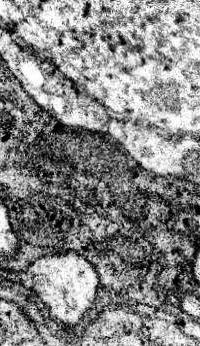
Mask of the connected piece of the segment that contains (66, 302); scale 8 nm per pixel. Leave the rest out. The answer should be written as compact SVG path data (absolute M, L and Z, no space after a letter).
M75 250L37 258L31 266L25 268L23 276L29 278L31 290L35 291L47 308L51 310L51 318L59 324L69 326L69 328L79 324L83 314L93 306L97 286L99 286L99 276L97 276L95 268L81 254L77 254Z

